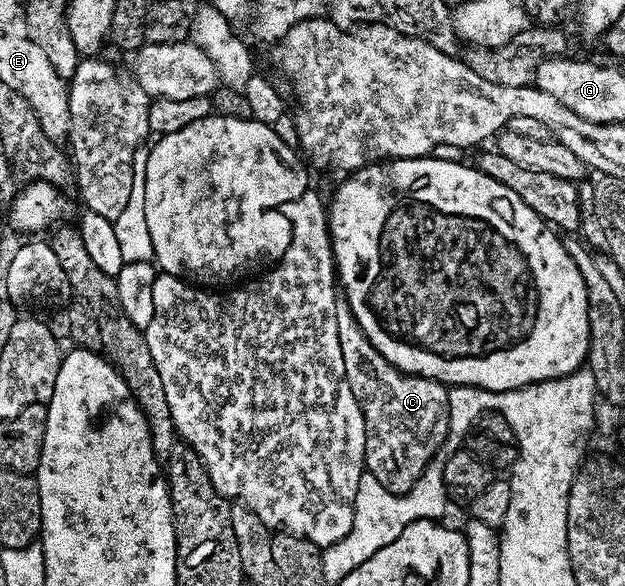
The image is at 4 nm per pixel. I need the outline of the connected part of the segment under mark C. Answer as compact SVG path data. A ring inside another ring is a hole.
M342 298L337 299L337 339L341 342L341 358L345 358L349 390L353 390L353 398L357 398L365 418L366 475L386 492L408 492L447 439L448 385L424 376L408 376L394 368L365 338Z

